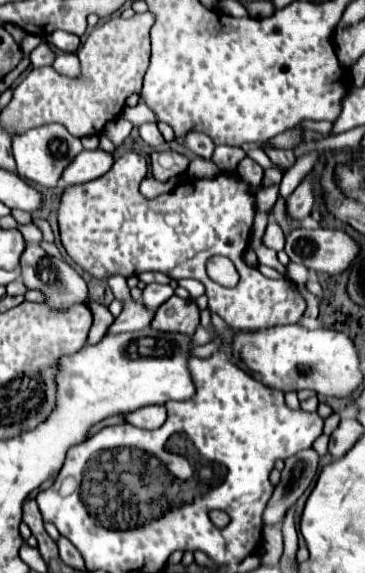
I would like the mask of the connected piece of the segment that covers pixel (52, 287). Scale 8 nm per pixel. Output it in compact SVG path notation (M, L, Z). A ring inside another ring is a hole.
M27 243L25 251L21 255L21 277L29 289L43 291L47 295L45 303L55 309L57 307L65 309L73 303L83 303L87 297L87 283L81 279L81 275L73 267L69 267L65 261L59 261L59 259L47 255L43 251L43 247L37 243Z

